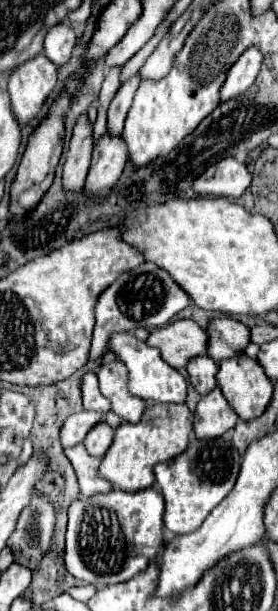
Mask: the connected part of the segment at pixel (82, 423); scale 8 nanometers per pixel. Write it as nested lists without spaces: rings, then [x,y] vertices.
[[[81,411],[81,413],[69,415],[61,427],[63,449],[69,449],[69,447],[81,443],[85,439],[85,435],[89,433],[89,429],[93,427],[93,423],[99,423],[103,419],[105,419],[105,415],[99,415],[95,411]]]

